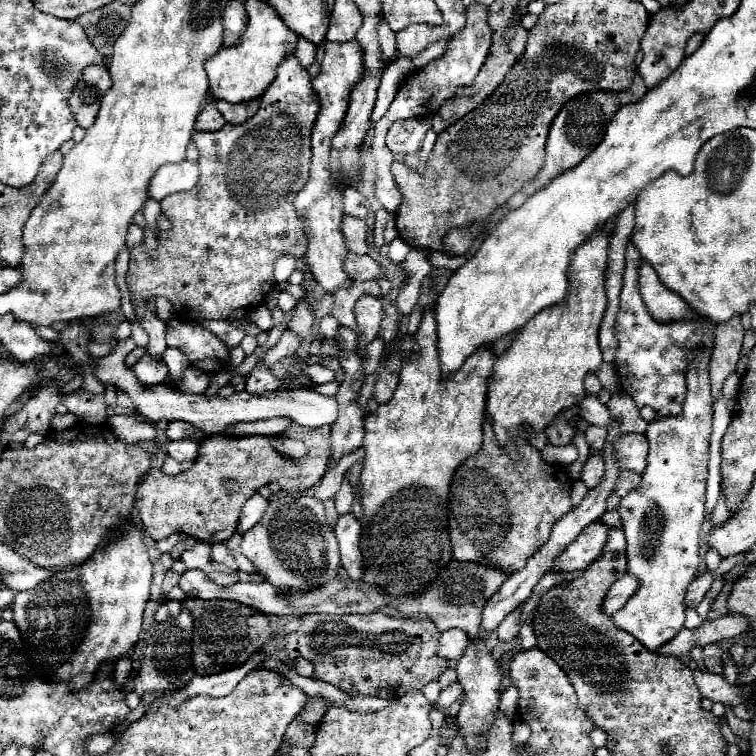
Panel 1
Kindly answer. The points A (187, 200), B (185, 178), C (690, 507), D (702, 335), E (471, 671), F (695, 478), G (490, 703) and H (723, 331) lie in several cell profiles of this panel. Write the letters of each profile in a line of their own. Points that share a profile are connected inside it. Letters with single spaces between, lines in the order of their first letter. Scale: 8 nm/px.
A
B
C F
D
E G
H

